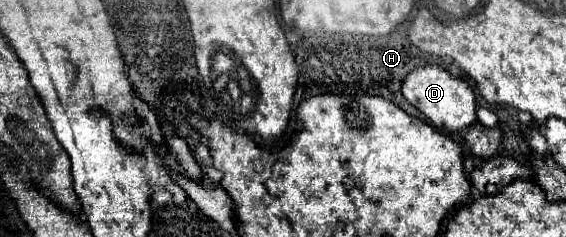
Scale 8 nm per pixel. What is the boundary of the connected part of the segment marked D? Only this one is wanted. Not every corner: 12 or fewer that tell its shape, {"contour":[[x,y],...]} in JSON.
{"contour":[[437,65],[413,69],[401,93],[441,131],[475,121],[469,83]]}

